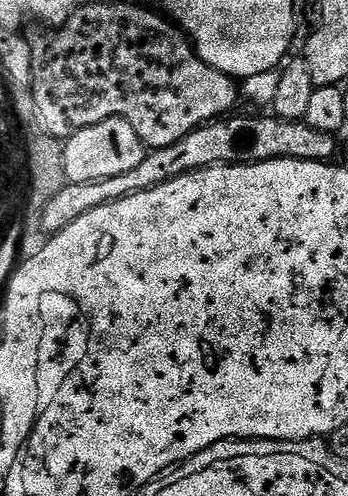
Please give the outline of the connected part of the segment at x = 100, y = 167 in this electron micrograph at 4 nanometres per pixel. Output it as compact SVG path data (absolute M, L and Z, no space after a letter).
M111 117L102 123L94 123L94 127L86 127L63 142L64 166L66 167L66 182L90 183L98 179L110 179L114 175L126 175L126 171L134 171L144 158L146 147L126 123L124 117Z

